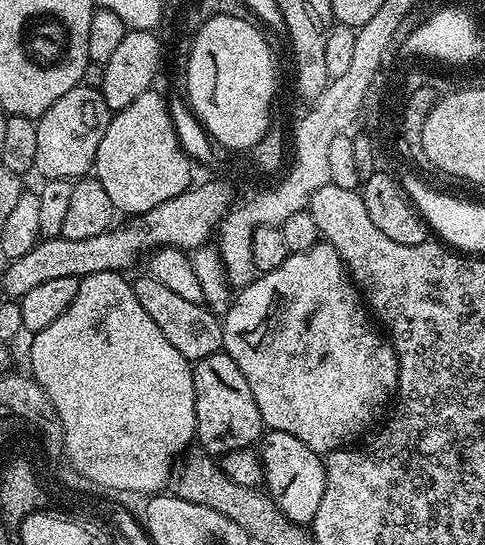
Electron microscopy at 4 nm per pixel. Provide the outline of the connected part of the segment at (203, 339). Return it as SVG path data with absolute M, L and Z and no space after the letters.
M150 276L144 278L131 279L134 288L134 296L138 296L138 304L150 312L150 320L158 324L162 336L182 352L182 356L187 358L189 363L195 364L211 354L221 353L224 345L224 323L217 315L213 314L203 302L185 300L183 296L178 296L171 288L166 288L166 284L158 284Z

